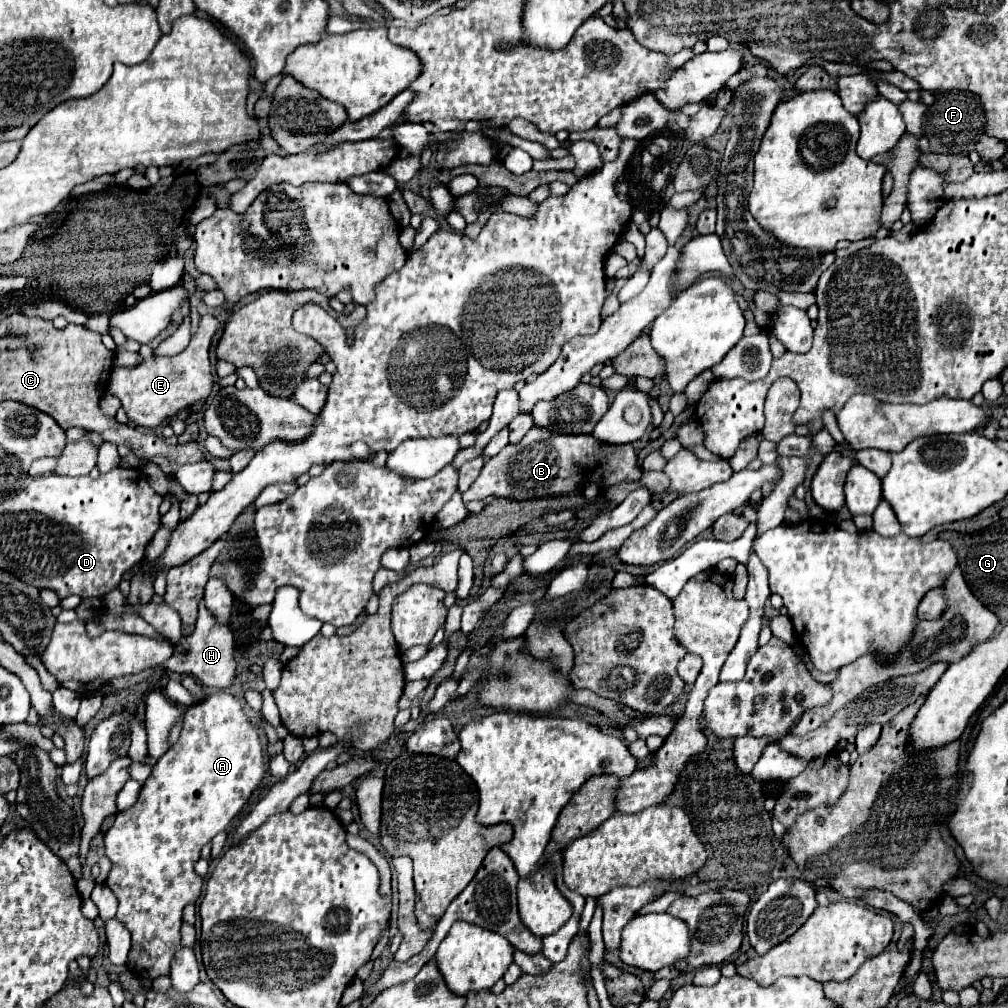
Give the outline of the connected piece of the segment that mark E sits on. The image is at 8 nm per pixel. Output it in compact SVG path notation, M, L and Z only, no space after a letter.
M206 314L200 316L200 324L196 334L192 336L190 344L184 352L176 356L156 356L142 360L138 366L116 366L112 370L112 396L122 402L128 418L140 426L154 430L162 426L166 420L178 416L182 410L206 400L212 392L212 368L208 360L212 336L220 328L220 322Z

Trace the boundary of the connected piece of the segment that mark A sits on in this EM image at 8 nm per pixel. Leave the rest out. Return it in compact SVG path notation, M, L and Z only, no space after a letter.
M220 690L186 710L184 728L176 746L172 746L154 764L136 804L118 812L112 828L104 836L106 856L112 860L106 886L118 898L118 920L122 920L132 934L132 950L128 958L130 966L148 970L150 978L170 974L170 960L180 948L182 910L202 892L202 878L194 872L200 850L232 822L232 818L242 810L252 792L258 788L262 778L264 752L258 726L244 714L238 698Z

